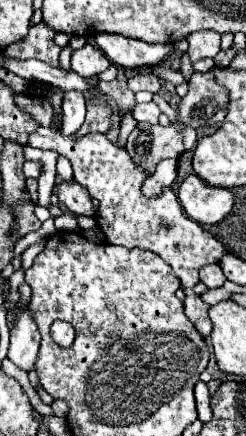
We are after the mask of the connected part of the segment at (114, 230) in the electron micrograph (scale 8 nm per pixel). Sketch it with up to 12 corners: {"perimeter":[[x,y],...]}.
{"perimeter":[[38,128],[28,144],[70,160],[100,202],[106,242],[144,248],[182,286],[226,248],[184,216],[172,188],[148,174],[104,134]]}

